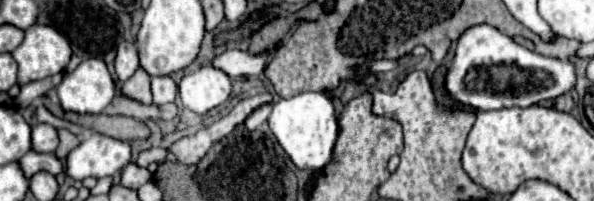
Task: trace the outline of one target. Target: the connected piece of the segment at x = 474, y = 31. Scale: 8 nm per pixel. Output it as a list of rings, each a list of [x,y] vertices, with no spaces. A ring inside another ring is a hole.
[[[488,24],[468,28],[460,36],[454,64],[448,68],[446,76],[446,90],[450,96],[474,110],[500,110],[512,106],[528,108],[542,100],[566,94],[574,84],[576,70],[568,60],[546,58],[538,52],[526,50]]]

